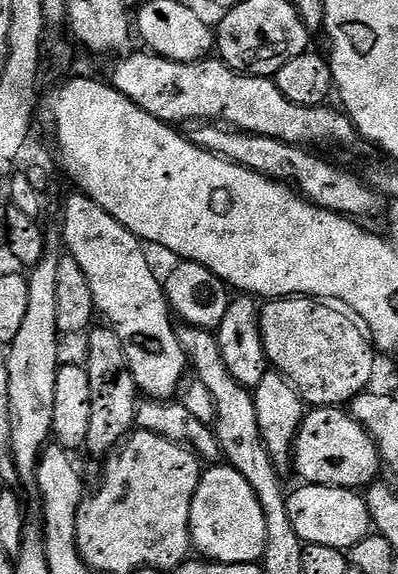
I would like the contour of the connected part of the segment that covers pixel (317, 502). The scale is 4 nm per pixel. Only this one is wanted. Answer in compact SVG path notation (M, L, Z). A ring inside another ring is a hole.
M304 484L297 492L288 492L288 513L290 522L298 538L305 544L317 544L318 546L334 546L341 550L354 547L362 538L366 538L373 531L372 515L368 509L368 501L359 491L351 488L335 488L325 484Z

